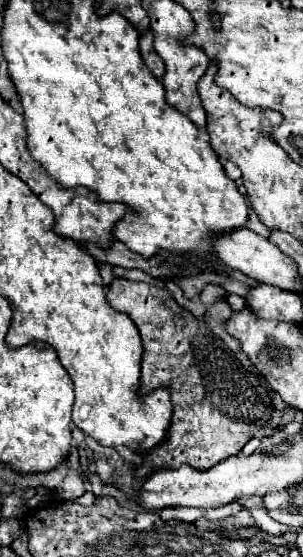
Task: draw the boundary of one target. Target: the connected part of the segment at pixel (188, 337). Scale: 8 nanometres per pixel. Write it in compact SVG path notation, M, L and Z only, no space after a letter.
M116 278L108 288L108 302L114 310L126 312L142 334L144 356L142 356L140 394L144 396L158 388L166 388L174 404L166 440L142 456L142 464L136 466L136 478L146 478L148 474L154 472L154 468L156 470L180 468L184 462L190 464L192 468L208 470L210 466L216 466L224 458L238 454L244 448L244 444L258 434L260 418L272 418L274 406L268 390L262 388L260 378L250 370L246 370L236 358L236 354L224 344L224 340L216 336L202 320L196 320L186 308L178 306L166 290L148 286L144 282Z

